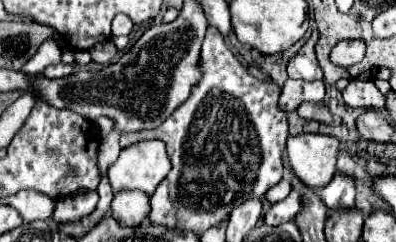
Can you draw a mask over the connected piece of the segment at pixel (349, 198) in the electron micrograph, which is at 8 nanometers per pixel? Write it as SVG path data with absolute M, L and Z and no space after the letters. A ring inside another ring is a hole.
M337 171L331 183L327 183L323 189L317 189L317 193L329 209L349 209L355 205L355 179Z

